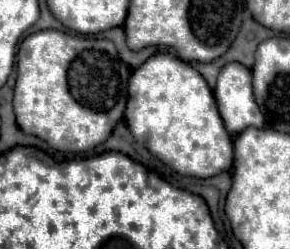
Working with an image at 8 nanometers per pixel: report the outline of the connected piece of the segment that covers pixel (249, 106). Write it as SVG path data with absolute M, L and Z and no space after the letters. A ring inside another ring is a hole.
M232 62L220 70L214 96L230 134L240 134L248 126L264 128L264 116L252 92L252 74L242 64Z

